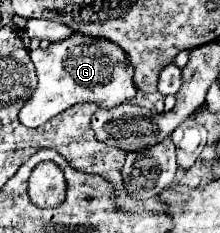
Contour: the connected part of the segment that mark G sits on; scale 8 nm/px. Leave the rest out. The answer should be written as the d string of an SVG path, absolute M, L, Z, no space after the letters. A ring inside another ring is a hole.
M73 35L67 41L51 43L47 49L31 51L31 61L37 69L39 85L33 97L23 105L19 119L27 127L39 127L75 103L95 101L105 109L121 105L135 97L133 71L123 49L107 39L93 39L87 35Z

